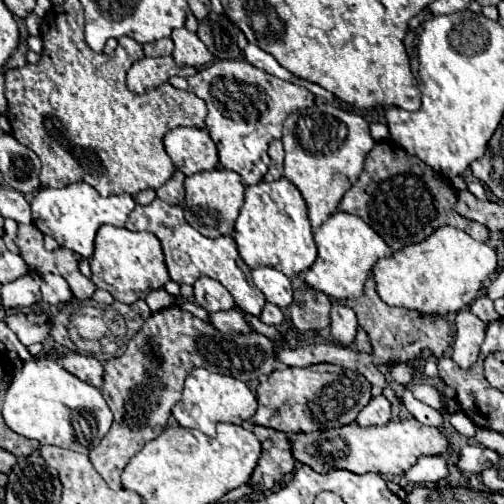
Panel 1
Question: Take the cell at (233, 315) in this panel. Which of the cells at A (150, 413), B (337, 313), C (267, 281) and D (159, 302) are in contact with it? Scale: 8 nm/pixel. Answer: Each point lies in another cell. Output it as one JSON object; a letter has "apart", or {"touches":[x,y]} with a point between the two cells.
{"A":{"touches":[228,333]},"B":"apart","C":"apart","D":"apart"}

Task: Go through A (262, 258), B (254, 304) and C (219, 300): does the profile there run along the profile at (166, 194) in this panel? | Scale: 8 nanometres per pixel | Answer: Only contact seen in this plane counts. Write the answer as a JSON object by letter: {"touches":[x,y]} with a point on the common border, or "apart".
{"A":"apart","B":{"touches":[168,203]},"C":"apart"}

